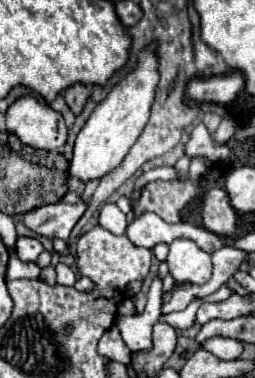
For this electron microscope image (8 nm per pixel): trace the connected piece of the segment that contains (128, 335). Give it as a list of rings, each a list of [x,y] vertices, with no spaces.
[[[155,275],[151,289],[149,289],[149,299],[147,299],[145,311],[141,315],[133,315],[133,317],[119,315],[115,321],[125,345],[133,353],[151,349],[151,331],[153,331],[153,325],[161,317],[161,293],[163,293],[163,279],[159,275]]]

